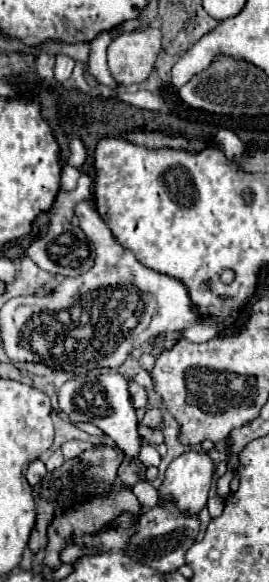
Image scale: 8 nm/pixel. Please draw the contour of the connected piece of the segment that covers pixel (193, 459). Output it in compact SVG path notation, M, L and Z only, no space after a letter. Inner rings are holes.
M185 451L177 457L165 473L165 483L159 487L159 495L169 495L179 509L187 513L199 513L207 503L207 493L213 483L215 463L205 451Z

